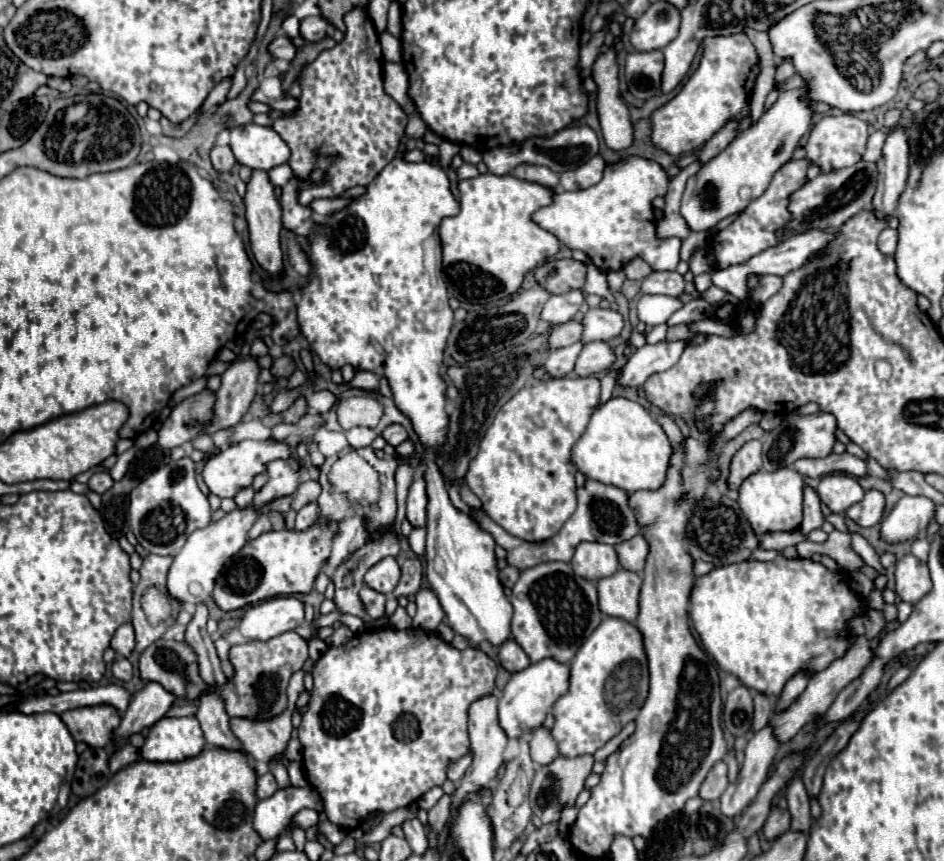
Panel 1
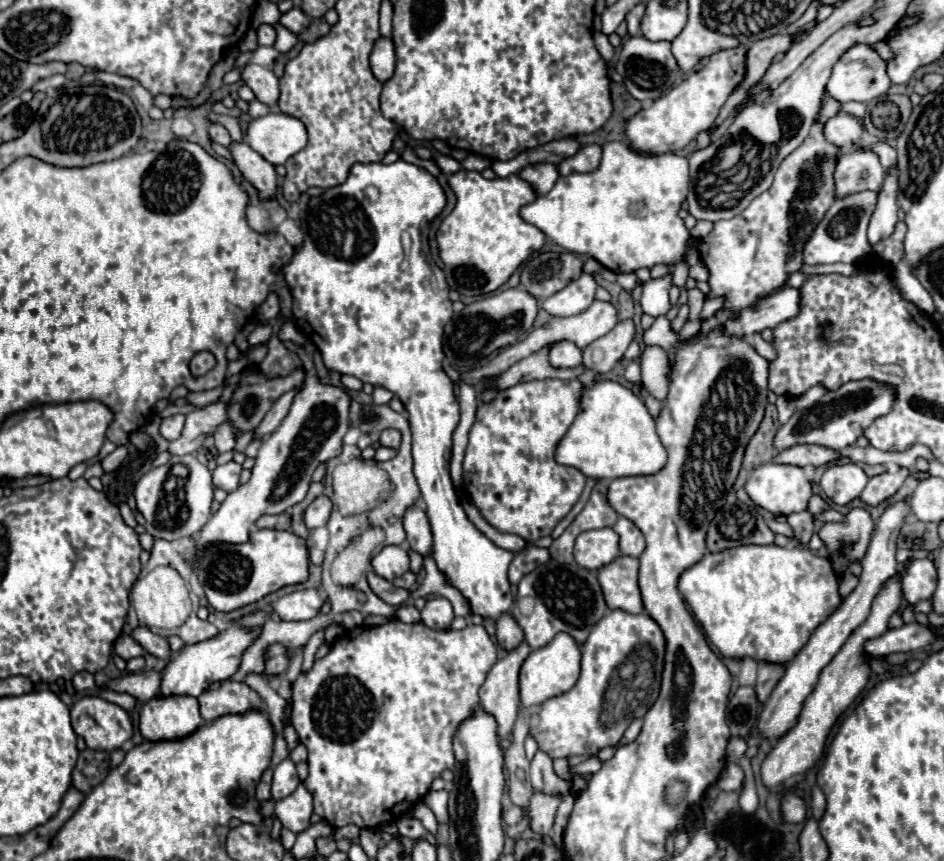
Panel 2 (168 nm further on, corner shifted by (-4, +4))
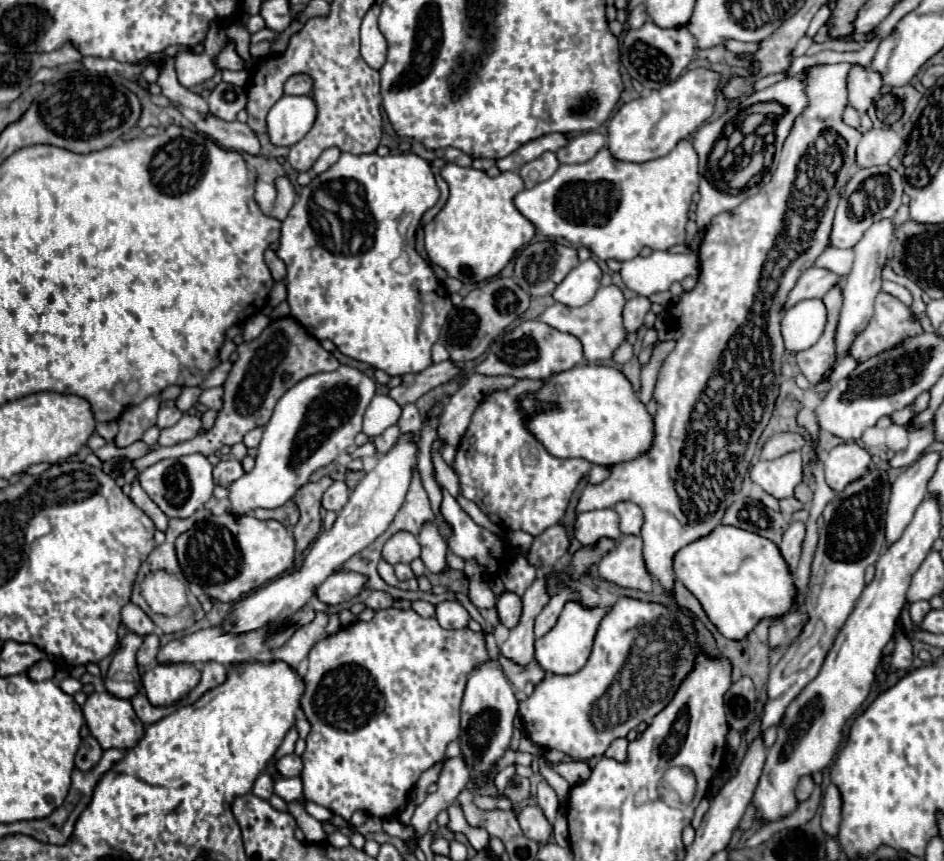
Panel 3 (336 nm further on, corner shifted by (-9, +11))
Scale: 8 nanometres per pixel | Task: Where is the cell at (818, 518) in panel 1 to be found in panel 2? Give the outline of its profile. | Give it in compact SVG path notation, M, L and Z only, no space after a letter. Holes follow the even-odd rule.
M808 510L792 514L792 516L788 516L788 524L794 530L792 542L796 546L808 546L808 540L810 540L810 536L814 532L814 518L812 518L812 514Z

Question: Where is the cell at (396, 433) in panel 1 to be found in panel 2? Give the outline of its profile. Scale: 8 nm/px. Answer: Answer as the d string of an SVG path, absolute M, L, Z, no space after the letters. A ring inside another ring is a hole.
M384 430L380 434L380 446L398 448L400 446L400 432L396 432L396 430Z

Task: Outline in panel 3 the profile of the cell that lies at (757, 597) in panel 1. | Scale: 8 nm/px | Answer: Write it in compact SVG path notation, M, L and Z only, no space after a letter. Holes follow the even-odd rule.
M719 525L711 535L701 537L695 543L683 547L675 555L673 567L675 567L675 577L699 599L709 621L719 629L723 637L731 641L745 639L759 621L763 619L773 621L773 617L781 617L781 613L789 613L791 609L797 607L795 577L789 565L785 565L785 559L781 557L781 549L773 541L751 531L743 531L731 525Z

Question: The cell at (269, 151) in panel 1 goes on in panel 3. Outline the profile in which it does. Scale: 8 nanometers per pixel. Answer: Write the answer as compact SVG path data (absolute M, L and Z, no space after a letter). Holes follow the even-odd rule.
M307 95L281 97L267 115L267 135L275 147L293 147L315 123L315 103Z

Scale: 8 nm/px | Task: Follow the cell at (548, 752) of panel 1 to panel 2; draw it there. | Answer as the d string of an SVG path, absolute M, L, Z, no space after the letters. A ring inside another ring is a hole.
M536 752L532 766L530 766L530 782L534 792L542 792L548 796L560 796L568 792L568 782L560 778L552 768L552 758L544 752Z

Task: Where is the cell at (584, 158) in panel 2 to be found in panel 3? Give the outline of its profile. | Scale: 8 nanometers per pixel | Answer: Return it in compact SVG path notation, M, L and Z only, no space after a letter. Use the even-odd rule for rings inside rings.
M583 133L571 139L565 147L557 151L559 163L585 163L595 157L595 153L607 143L607 137L601 133Z

